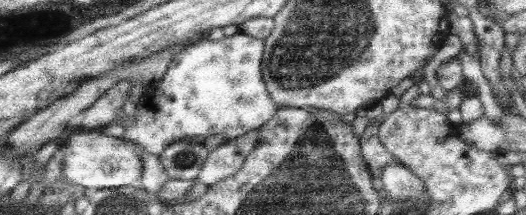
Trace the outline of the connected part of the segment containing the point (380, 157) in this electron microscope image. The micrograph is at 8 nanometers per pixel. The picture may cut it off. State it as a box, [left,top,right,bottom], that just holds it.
[358,117,397,173]

